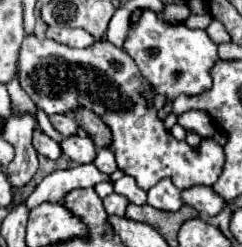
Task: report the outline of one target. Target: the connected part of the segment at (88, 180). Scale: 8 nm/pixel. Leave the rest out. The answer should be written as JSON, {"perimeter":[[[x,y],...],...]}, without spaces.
{"perimeter":[[[92,162],[68,170],[56,170],[36,186],[36,190],[26,200],[26,208],[32,210],[42,202],[62,204],[62,196],[66,196],[66,192],[72,192],[76,188],[92,188],[104,180],[110,180],[110,176],[102,174]]]}

